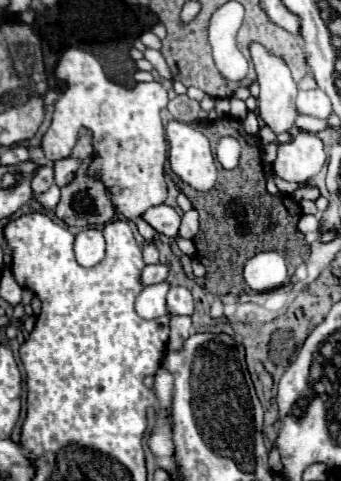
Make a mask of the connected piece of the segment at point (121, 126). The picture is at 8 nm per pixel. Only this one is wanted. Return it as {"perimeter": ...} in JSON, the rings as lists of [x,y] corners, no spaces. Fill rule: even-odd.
{"perimeter":[[[68,49],[62,53],[56,77],[62,79],[68,87],[54,105],[54,115],[48,131],[42,137],[42,149],[46,159],[64,159],[70,155],[70,149],[76,145],[80,129],[92,133],[92,163],[88,175],[104,179],[104,187],[114,203],[114,209],[122,213],[127,220],[134,221],[139,233],[150,242],[156,235],[152,227],[140,221],[140,215],[154,207],[162,205],[166,199],[166,174],[164,166],[168,157],[168,141],[162,125],[160,111],[168,103],[168,91],[156,91],[148,97],[144,91],[126,89],[118,83],[112,83],[98,59],[82,49]]]}

